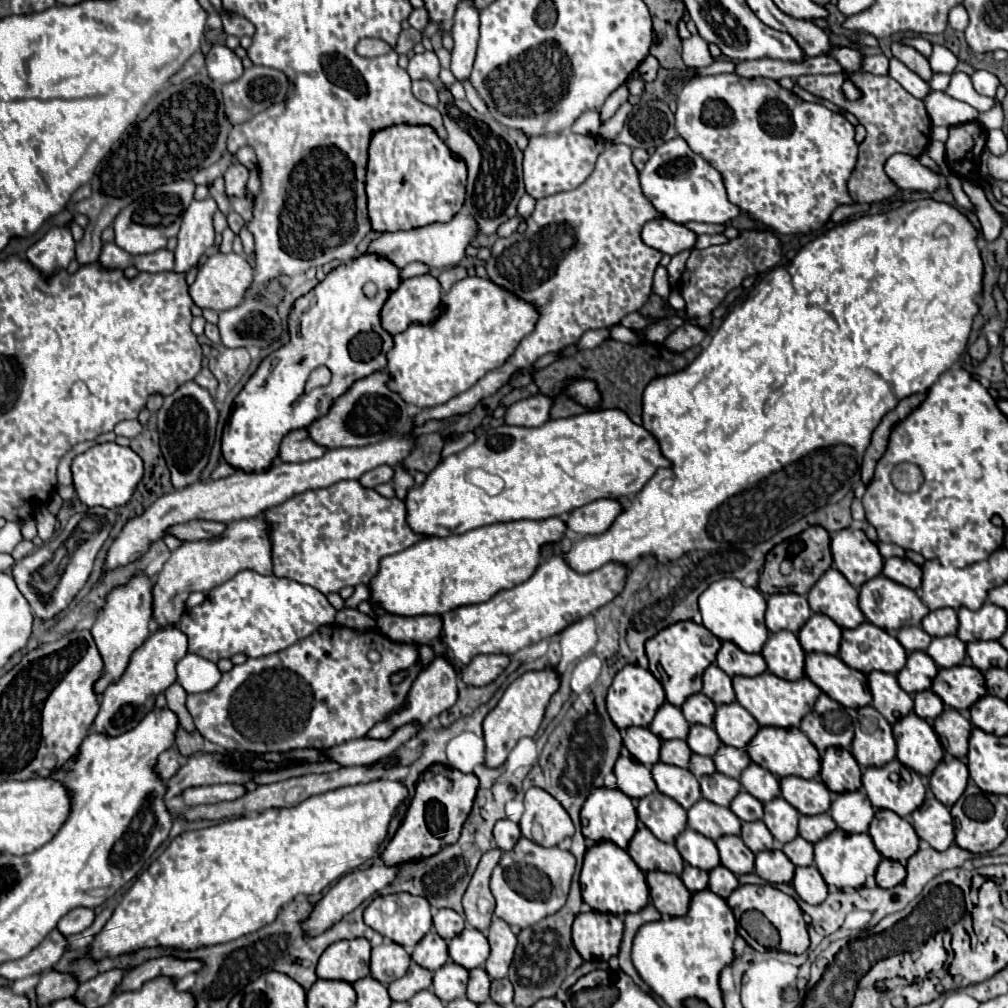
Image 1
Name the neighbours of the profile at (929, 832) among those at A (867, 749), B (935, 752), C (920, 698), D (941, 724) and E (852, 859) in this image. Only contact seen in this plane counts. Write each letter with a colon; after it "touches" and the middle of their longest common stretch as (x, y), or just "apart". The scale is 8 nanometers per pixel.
A: apart
B: apart
C: apart
D: apart
E: apart

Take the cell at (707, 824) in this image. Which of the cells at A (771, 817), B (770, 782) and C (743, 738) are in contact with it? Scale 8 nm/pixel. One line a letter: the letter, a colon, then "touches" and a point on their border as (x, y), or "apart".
A: apart
B: apart
C: apart

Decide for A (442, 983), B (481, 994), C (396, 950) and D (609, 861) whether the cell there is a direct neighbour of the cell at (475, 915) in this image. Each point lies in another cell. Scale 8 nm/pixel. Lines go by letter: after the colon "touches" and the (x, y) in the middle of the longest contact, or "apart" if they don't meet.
A: apart
B: apart
C: apart
D: apart

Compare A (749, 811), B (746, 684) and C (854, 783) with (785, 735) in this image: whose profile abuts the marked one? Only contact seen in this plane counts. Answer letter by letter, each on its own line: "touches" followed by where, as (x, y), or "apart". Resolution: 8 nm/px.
A: apart
B: touches (779, 727)
C: touches (820, 766)

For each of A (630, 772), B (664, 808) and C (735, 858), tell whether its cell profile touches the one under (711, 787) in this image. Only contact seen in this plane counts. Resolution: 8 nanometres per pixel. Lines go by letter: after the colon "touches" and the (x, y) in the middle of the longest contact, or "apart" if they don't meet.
A: apart
B: apart
C: apart

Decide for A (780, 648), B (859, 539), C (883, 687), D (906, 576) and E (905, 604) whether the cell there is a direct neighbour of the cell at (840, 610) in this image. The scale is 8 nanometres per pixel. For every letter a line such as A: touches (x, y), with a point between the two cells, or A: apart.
A: apart
B: touches (845, 578)
C: apart
D: apart
E: touches (859, 606)

